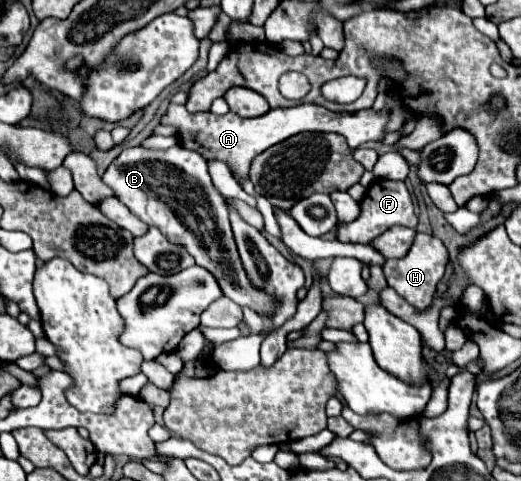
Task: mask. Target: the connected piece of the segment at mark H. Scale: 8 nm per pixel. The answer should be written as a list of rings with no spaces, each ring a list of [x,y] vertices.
[[[417,233],[409,253],[401,259],[387,259],[383,263],[383,273],[385,279],[389,283],[389,287],[393,287],[407,303],[411,303],[415,309],[423,311],[431,305],[437,283],[441,281],[445,267],[447,267],[447,249],[443,245],[441,239],[437,239],[435,235],[425,235],[425,233]]]

